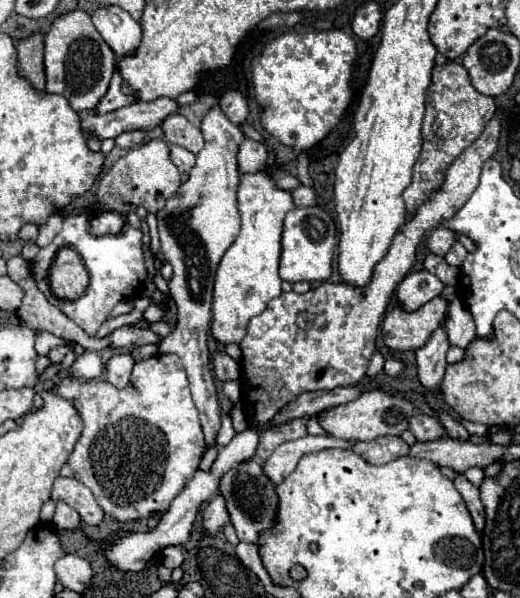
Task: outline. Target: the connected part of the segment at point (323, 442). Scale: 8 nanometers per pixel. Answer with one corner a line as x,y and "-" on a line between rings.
306,435
302,439
296,439
296,441
286,441
282,443
272,455
268,461
262,463
262,471
266,473
266,477
278,485
282,483
294,469
296,469
296,463
298,459
304,455
304,453
312,453
312,451
322,451
322,449
332,449
332,447
340,447
340,449
348,449
352,447
350,441
342,441
342,439
336,439
332,435
324,435
324,437
312,437
312,435

